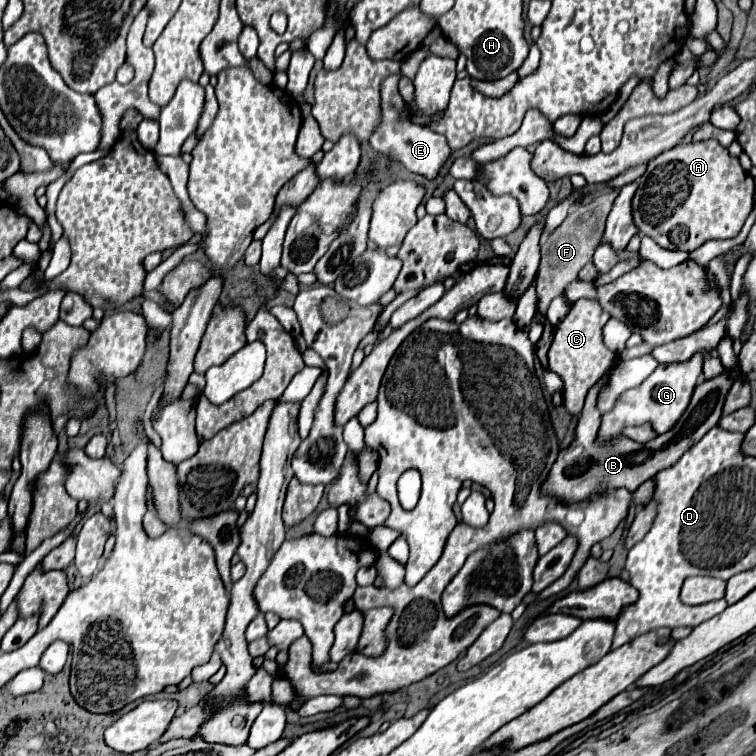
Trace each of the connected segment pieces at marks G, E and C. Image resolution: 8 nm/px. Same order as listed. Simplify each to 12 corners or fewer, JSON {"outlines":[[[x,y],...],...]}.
{"outlines":[[[702,352],[658,368],[602,414],[598,442],[652,422],[672,428],[702,374]],[[400,74],[382,84],[384,120],[370,146],[434,178],[450,148],[408,116]],[[578,300],[556,328],[548,366],[572,416],[616,358],[602,342],[610,316]]]}

